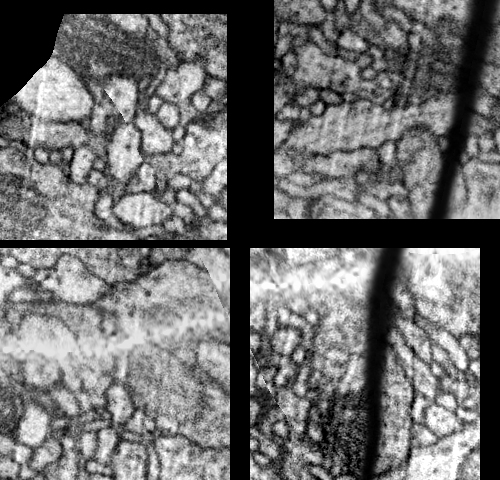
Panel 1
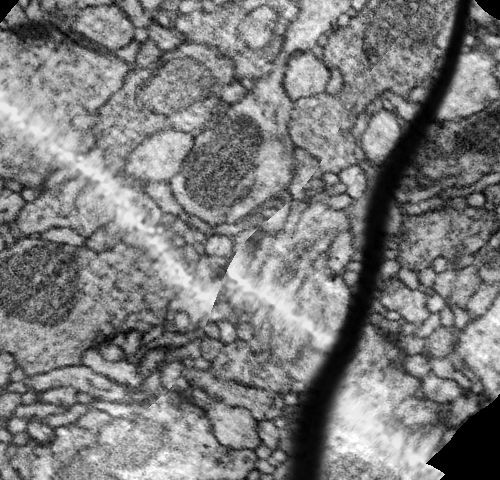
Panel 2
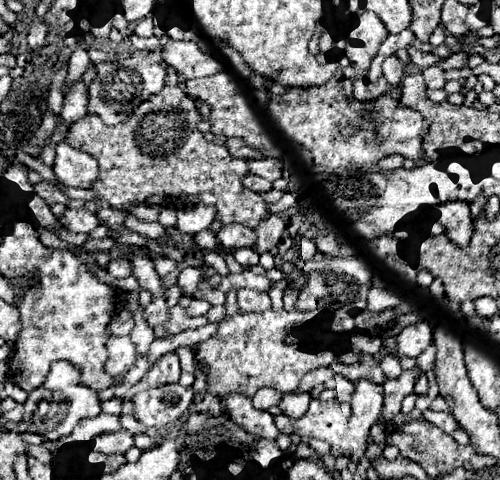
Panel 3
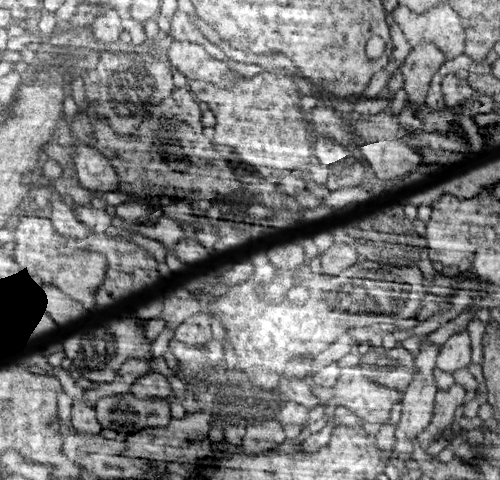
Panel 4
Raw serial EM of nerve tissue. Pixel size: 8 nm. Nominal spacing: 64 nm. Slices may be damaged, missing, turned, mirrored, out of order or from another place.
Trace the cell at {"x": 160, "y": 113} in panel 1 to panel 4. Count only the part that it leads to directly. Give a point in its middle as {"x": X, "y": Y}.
{"x": 457, "y": 353}

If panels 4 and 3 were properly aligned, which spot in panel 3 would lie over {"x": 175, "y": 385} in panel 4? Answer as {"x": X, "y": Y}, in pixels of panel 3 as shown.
{"x": 134, "y": 434}

